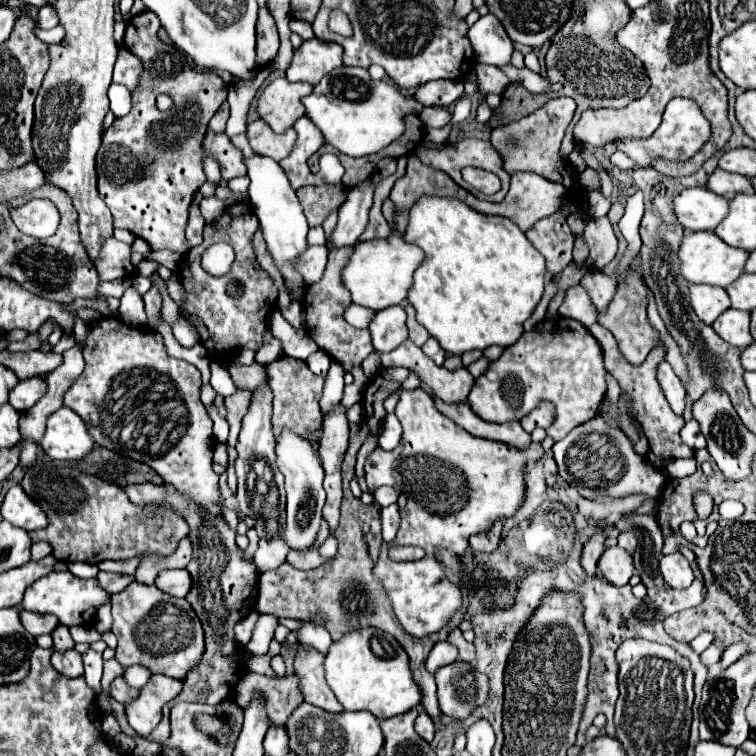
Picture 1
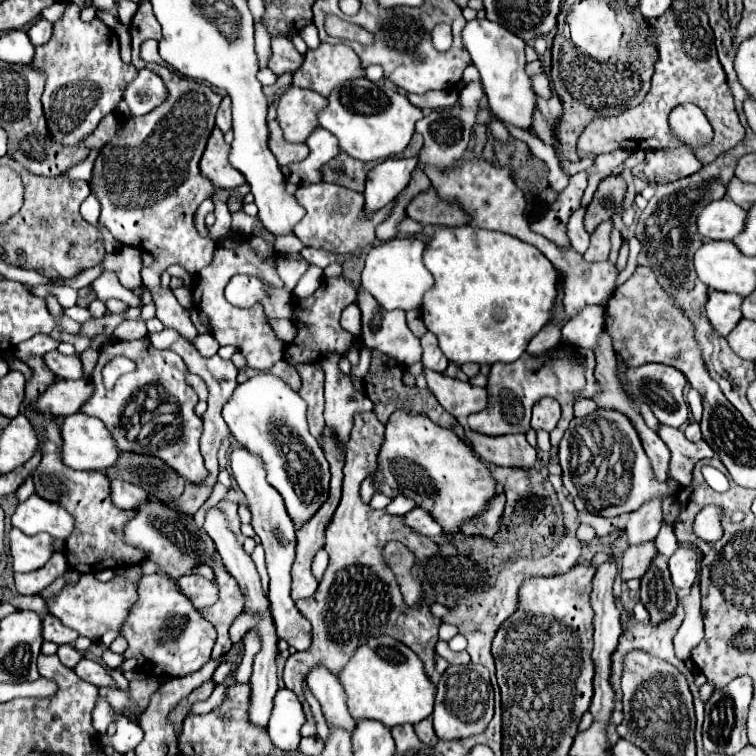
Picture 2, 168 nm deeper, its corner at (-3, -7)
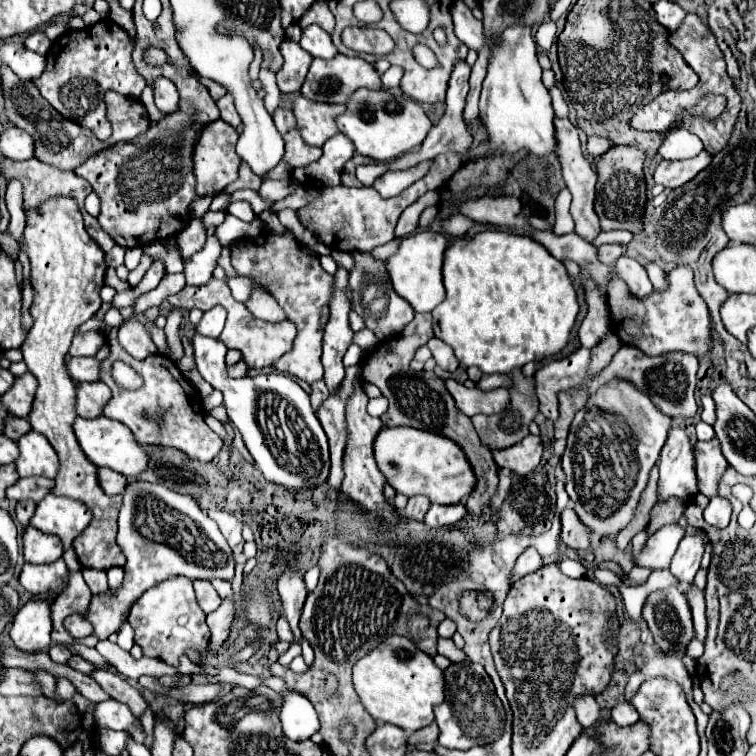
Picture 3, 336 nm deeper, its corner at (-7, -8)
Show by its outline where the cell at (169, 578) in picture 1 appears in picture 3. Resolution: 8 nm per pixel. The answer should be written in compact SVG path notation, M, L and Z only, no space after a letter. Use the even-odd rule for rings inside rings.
M194 580L194 590L196 590L196 600L206 614L214 612L220 606L222 598L218 596L218 592L212 588L208 580Z

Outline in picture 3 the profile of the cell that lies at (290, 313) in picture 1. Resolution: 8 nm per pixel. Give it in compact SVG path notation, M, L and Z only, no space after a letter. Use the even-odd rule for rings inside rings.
M236 276L228 280L228 286L232 290L232 296L238 302L246 302L252 296L252 288L262 288L256 280L250 280L248 276Z

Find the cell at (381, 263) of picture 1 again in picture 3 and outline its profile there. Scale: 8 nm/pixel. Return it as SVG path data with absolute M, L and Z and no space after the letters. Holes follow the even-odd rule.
M424 230L412 236L406 236L398 250L386 260L386 272L390 276L390 284L398 296L402 296L414 312L432 312L444 300L444 284L442 284L442 258L446 250L446 238L440 232Z

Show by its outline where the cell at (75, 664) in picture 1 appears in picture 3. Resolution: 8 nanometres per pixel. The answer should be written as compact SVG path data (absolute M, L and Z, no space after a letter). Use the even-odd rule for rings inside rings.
M96 668L92 674L90 674L114 700L118 702L124 702L136 716L140 716L144 710L146 710L146 700L142 698L142 694L132 688L120 674L108 670L108 668Z

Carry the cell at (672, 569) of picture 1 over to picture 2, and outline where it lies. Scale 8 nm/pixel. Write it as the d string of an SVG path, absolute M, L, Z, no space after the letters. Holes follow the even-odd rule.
M680 545L676 553L668 561L670 575L678 598L683 598L690 593L692 583L698 575L698 559L692 547Z

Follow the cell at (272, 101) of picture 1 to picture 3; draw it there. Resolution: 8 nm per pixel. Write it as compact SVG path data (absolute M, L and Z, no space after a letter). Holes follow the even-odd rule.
M302 94L292 102L292 112L298 122L300 136L310 146L322 146L330 136L338 134L334 118L344 112L344 104L324 104L304 98Z

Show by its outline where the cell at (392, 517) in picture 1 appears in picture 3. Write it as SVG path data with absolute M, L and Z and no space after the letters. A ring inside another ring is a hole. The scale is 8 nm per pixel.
M432 504L430 510L424 516L424 524L428 524L430 528L442 528L442 526L454 526L456 522L462 520L462 516L466 514L464 504L454 504L454 506L440 506L440 504Z

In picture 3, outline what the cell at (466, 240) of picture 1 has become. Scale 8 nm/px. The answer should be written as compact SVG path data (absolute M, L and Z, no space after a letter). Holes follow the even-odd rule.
M490 228L490 230L484 230L484 232L478 232L474 234L472 238L458 238L454 242L448 244L446 252L444 252L444 266L442 266L442 276L444 276L444 286L446 286L446 300L442 304L438 304L436 310L432 310L432 328L434 328L434 336L444 340L448 346L452 346L454 350L454 356L460 360L460 364L464 368L468 366L478 366L484 374L508 374L512 368L522 368L524 364L528 362L540 362L548 356L554 356L558 354L566 344L568 344L568 338L570 338L570 330L574 326L574 320L576 320L576 314L578 314L578 300L576 300L576 290L572 286L572 280L570 276L566 274L566 268L560 260L556 260L552 254L548 254L548 250L544 250L538 242L534 242L530 236L524 236L524 234L514 234L514 232L508 232L508 230L496 230L496 228Z

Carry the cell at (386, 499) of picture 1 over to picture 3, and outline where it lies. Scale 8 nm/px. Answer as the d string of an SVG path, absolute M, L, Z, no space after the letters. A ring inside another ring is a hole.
M412 496L408 500L408 504L406 504L406 508L402 510L402 514L408 516L408 518L412 518L412 520L422 522L424 514L428 512L428 508L430 508L430 500L426 496Z

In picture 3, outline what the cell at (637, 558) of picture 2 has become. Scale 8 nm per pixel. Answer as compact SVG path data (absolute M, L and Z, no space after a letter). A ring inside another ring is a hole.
M678 524L662 526L658 532L654 532L648 538L640 556L636 556L636 566L650 568L650 570L668 568L678 544L680 544L680 538L684 538L684 530Z

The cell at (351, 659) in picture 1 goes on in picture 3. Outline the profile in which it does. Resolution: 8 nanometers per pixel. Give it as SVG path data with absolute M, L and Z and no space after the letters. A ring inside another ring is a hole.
M390 636L354 664L354 688L366 712L378 724L394 724L412 734L432 724L432 710L444 700L444 674L412 640Z

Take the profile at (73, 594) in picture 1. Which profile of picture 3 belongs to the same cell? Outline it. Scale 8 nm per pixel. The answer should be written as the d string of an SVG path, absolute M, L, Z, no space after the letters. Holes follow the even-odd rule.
M132 480L124 490L124 502L118 516L118 546L126 554L124 582L118 590L92 596L84 618L92 622L94 636L106 640L112 632L120 632L128 618L130 606L154 584L166 578L186 576L190 580L202 578L234 578L234 558L228 542L218 530L216 522L202 516L202 510L192 496L182 496L160 484ZM166 514L172 514L166 518Z

